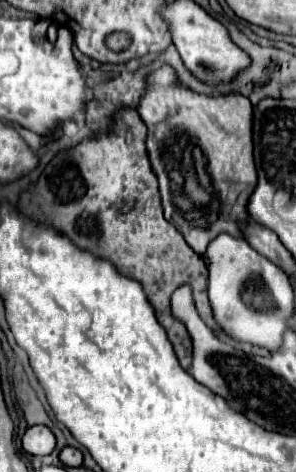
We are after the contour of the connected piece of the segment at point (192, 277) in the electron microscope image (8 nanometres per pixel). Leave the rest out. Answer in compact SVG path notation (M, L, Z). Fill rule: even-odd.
M133 107L117 109L113 113L113 129L107 131L107 133L99 133L97 137L87 137L71 149L59 151L49 161L49 165L43 169L39 179L29 183L27 189L19 195L19 207L23 209L23 213L31 213L31 217L35 215L39 221L45 221L49 225L55 225L55 227L63 229L63 233L71 241L75 241L79 247L97 253L99 257L111 261L123 275L137 279L143 285L145 295L155 309L157 321L165 327L165 331L169 335L169 341L173 343L173 349L175 349L175 355L177 355L181 367L189 369L189 359L191 359L189 333L185 329L185 323L179 321L177 317L173 317L173 313L171 313L173 291L179 289L181 285L189 285L193 289L193 299L195 299L195 307L199 311L199 317L211 329L219 329L219 323L215 321L209 299L207 299L207 267L205 267L205 261L199 253L195 253L185 243L181 233L169 221L165 221L163 209L161 209L161 197L159 197L159 189L157 189L157 177L151 171L149 159L147 159L147 179L145 179L145 155L147 155L147 151L145 151L145 131L147 131L147 127L141 125L141 119L139 119L139 115ZM123 201L135 201L135 209L127 215L117 213L117 205L123 203Z

